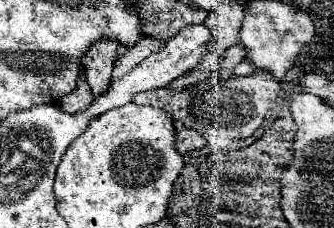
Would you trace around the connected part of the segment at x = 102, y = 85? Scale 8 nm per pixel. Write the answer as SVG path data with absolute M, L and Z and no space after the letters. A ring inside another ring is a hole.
M102 39L102 41L96 41L88 49L86 57L82 59L84 71L86 71L86 83L90 85L94 97L108 91L108 85L112 81L110 73L116 57L118 57L118 43Z

